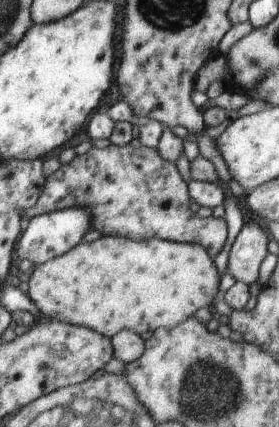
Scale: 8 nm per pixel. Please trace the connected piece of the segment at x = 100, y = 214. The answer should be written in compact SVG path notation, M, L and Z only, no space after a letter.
M109 144L102 149L93 146L87 153L75 155L68 164L61 164L58 170L46 178L44 189L35 206L19 210L18 214L20 219L31 220L33 217L63 209L85 208L92 217L91 230L99 230L102 236L127 236L135 240L163 238L178 243L197 243L202 244L213 258L219 254L227 240L225 219L199 217L189 209L189 200L188 183L181 177L177 165L165 160L158 149L143 145L134 148L130 144L122 147Z

